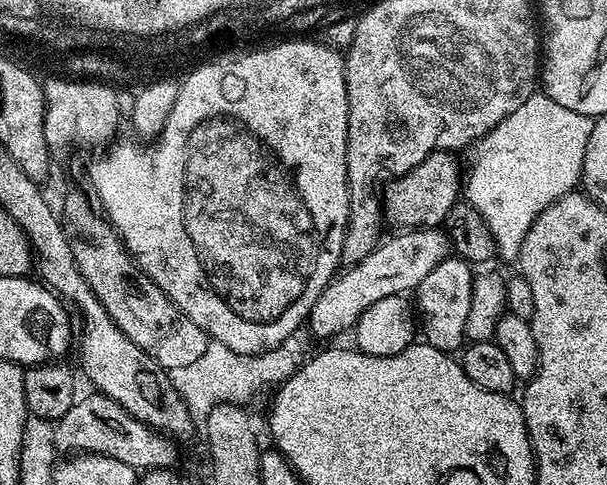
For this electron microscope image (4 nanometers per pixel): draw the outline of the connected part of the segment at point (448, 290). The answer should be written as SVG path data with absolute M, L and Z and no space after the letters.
M448 256L433 268L425 280L421 280L417 289L417 314L421 319L421 334L427 337L424 338L426 345L441 352L455 352L455 349L458 351L464 345L467 338L466 321L469 320L471 308L471 271L472 267L463 258Z

